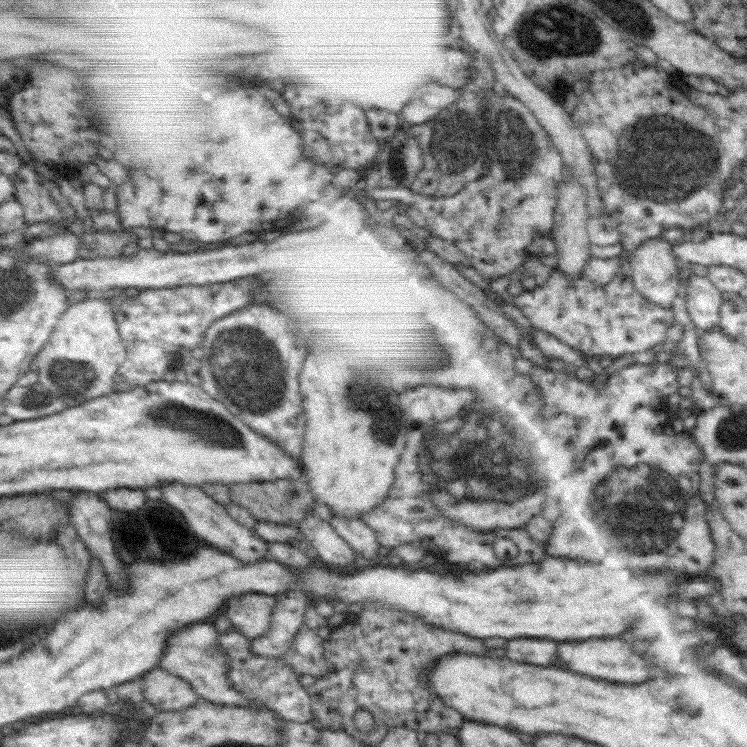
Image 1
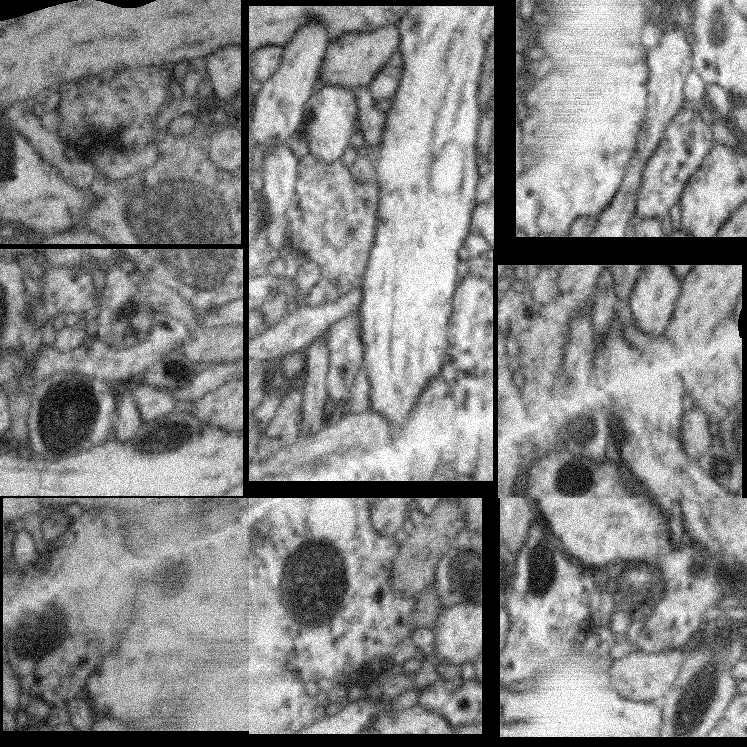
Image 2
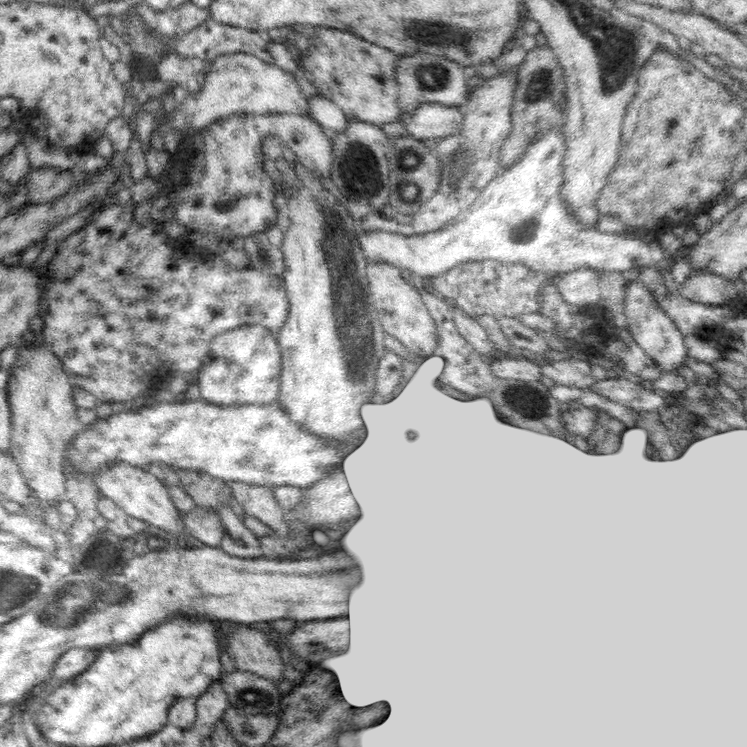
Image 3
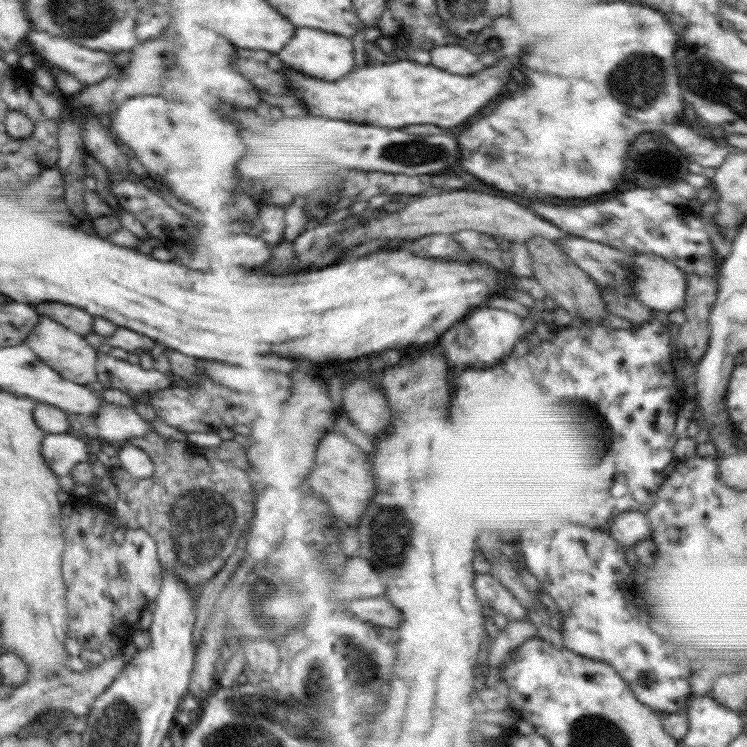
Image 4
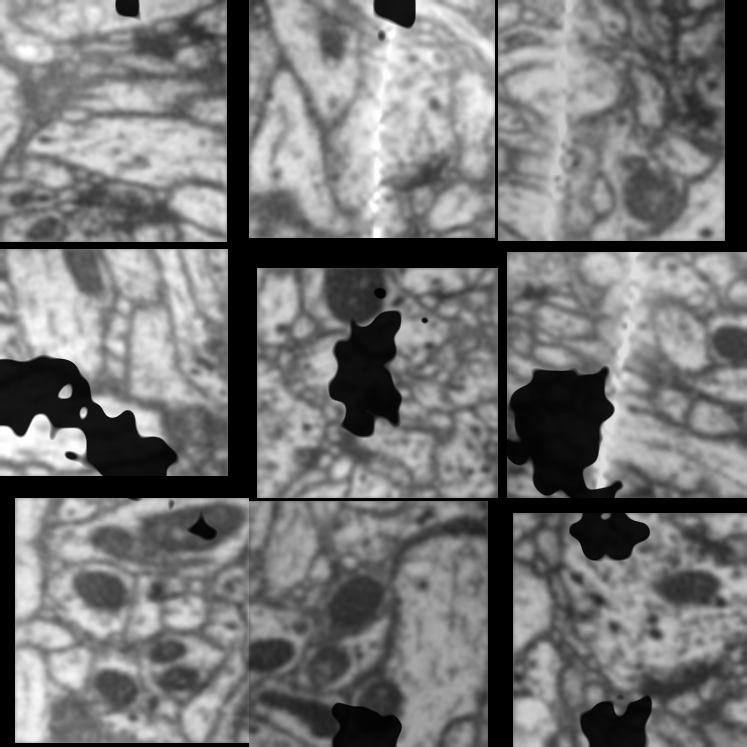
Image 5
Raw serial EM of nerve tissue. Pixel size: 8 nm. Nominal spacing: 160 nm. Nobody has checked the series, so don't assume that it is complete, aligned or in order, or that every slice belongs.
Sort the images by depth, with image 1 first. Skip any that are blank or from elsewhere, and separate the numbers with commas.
1, 3, 5, 4, 2

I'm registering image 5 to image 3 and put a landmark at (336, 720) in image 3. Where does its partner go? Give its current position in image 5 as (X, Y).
(108, 215)

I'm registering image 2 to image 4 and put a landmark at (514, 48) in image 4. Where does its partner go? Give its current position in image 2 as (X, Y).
(711, 486)

